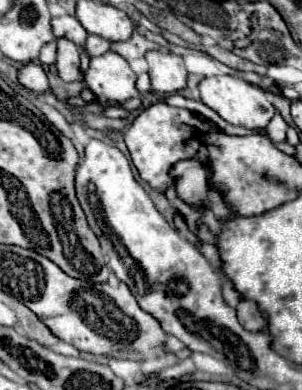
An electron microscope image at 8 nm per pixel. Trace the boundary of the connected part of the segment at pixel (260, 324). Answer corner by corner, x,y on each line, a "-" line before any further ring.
243,299
237,305
237,317
239,317
239,323
247,331
261,331
261,329
267,327
267,319
263,319
263,313
259,311
259,305
251,303
249,299

